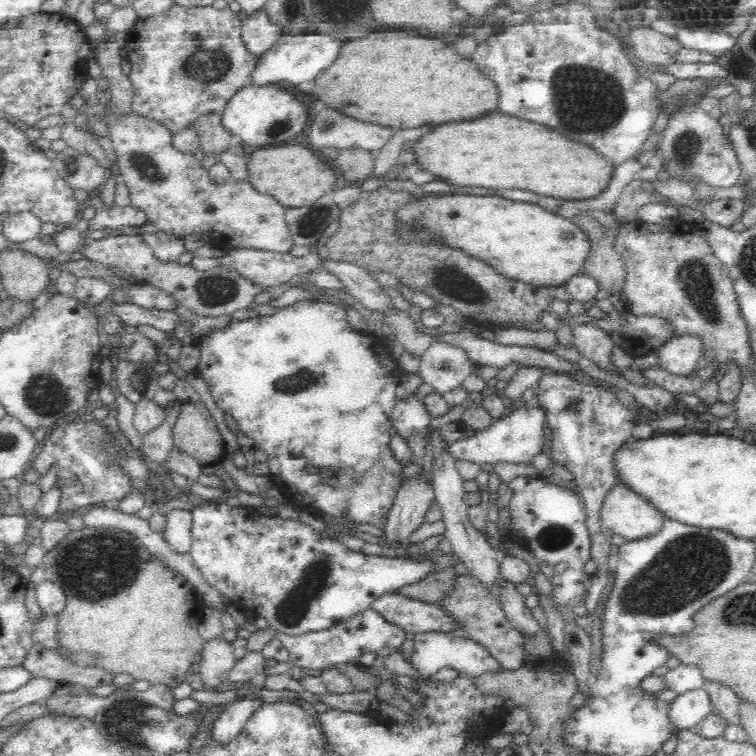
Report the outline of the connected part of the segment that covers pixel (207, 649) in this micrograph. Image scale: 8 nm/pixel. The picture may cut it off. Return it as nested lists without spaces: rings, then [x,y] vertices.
[[[224,635],[205,640],[200,653],[199,675],[202,675],[205,686],[217,686],[217,674],[232,668],[237,661],[234,658],[235,649],[232,642]]]

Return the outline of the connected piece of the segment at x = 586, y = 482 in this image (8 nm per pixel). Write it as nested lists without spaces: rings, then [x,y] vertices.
[[[549,373],[538,380],[537,402],[546,407],[546,420],[552,431],[552,457],[574,475],[579,497],[587,513],[587,525],[592,535],[592,558],[598,569],[589,578],[586,608],[593,614],[599,606],[603,589],[608,582],[608,552],[610,541],[601,531],[600,508],[606,491],[610,490],[619,477],[617,453],[634,440],[632,430],[636,417],[616,399],[613,393],[601,384],[593,384],[583,378],[564,378],[560,373]]]

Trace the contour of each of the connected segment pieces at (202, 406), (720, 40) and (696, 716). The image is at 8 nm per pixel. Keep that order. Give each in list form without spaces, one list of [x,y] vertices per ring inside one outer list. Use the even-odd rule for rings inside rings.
[[[201,397],[198,403],[184,402],[174,426],[173,445],[192,456],[200,467],[221,464],[227,454],[226,442],[210,408]]]
[[[679,28],[676,36],[679,44],[701,51],[710,51],[720,56],[734,50],[737,40],[723,32],[705,28]]]
[[[703,687],[680,694],[671,705],[670,717],[681,730],[693,730],[713,711],[710,695]]]

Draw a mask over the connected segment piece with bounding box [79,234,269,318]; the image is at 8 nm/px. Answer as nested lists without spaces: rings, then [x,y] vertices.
[[[85,234],[80,238],[79,251],[90,259],[106,267],[116,266],[137,280],[146,280],[160,290],[170,294],[178,305],[194,312],[199,318],[220,318],[230,316],[236,310],[244,310],[254,303],[254,298],[268,290],[268,285],[256,283],[237,272],[233,266],[220,264],[210,269],[200,269],[196,264],[188,262],[182,264],[178,259],[160,259],[154,251],[146,245],[142,235],[110,235],[102,240],[92,240]]]

